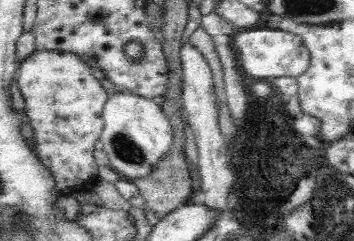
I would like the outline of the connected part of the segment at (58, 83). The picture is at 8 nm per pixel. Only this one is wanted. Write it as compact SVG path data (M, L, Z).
M37 51L21 63L17 81L26 100L27 121L34 132L31 145L42 163L54 174L58 191L64 196L74 196L78 189L92 189L100 183L98 163L94 159L94 147L100 141L105 128L103 113L109 103L108 91L93 75L86 62L75 54L62 51Z

